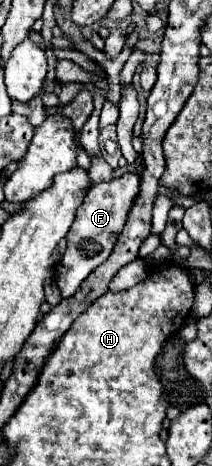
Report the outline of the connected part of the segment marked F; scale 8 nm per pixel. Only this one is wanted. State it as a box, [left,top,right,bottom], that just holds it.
[55,173,139,297]

